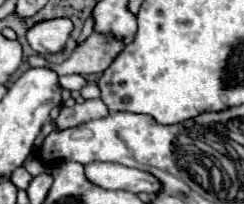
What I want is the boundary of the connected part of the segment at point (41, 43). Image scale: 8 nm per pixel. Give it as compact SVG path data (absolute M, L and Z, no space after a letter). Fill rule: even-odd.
M50 19L50 21L36 23L28 31L26 37L28 37L30 47L40 55L62 53L66 49L66 41L68 41L72 29L74 29L74 25L70 19Z

